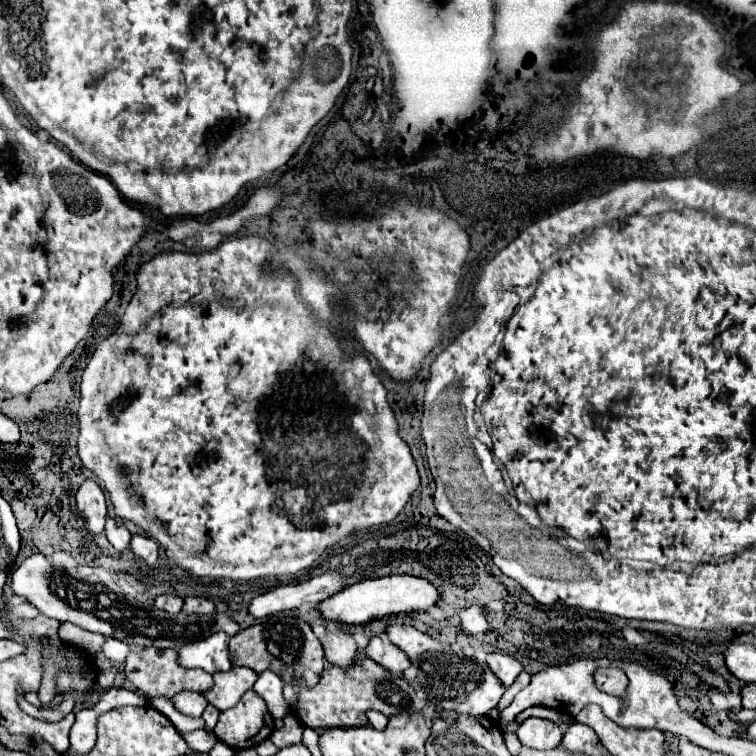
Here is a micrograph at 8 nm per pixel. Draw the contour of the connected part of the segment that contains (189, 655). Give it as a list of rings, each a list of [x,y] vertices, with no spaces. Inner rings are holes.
[[[223,631],[209,635],[207,639],[187,643],[179,649],[179,663],[183,667],[201,667],[207,673],[215,671],[227,671],[231,669],[229,659],[229,647],[227,647],[227,635]]]

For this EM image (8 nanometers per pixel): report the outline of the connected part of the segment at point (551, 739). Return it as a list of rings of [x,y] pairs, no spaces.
[[[529,717],[521,723],[517,737],[521,741],[521,745],[531,747],[531,749],[553,749],[555,745],[561,743],[563,739],[563,731],[559,729],[559,725],[547,721],[547,719],[537,719],[537,717]]]

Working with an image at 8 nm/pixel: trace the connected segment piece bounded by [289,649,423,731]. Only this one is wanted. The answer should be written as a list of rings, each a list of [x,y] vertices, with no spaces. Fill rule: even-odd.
[[[357,649],[357,653],[359,653],[359,665],[353,665],[351,669],[337,669],[337,665],[329,665],[327,669],[323,669],[319,683],[315,687],[307,687],[297,679],[297,699],[295,705],[291,705],[289,713],[295,715],[305,727],[323,731],[333,727],[367,725],[365,711],[369,709],[381,711],[387,717],[401,713],[405,707],[409,713],[423,709],[423,701],[417,699],[413,687],[401,675],[387,673],[387,669],[375,665],[375,661],[371,661],[365,655],[365,649]]]

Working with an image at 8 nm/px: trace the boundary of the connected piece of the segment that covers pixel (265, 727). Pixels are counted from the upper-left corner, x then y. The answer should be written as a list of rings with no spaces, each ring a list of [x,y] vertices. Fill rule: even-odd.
[[[253,690],[247,691],[239,703],[219,715],[213,729],[215,737],[231,749],[249,749],[253,737],[263,741],[273,731],[273,717],[269,715],[264,700]]]

